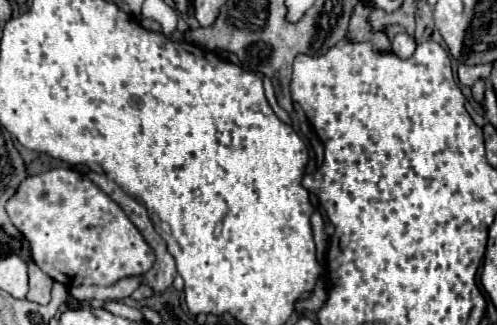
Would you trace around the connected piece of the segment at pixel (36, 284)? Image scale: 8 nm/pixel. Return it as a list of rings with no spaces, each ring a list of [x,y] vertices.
[[[29,262],[29,292],[27,298],[37,304],[49,304],[51,300],[53,278],[37,268],[35,262]]]

